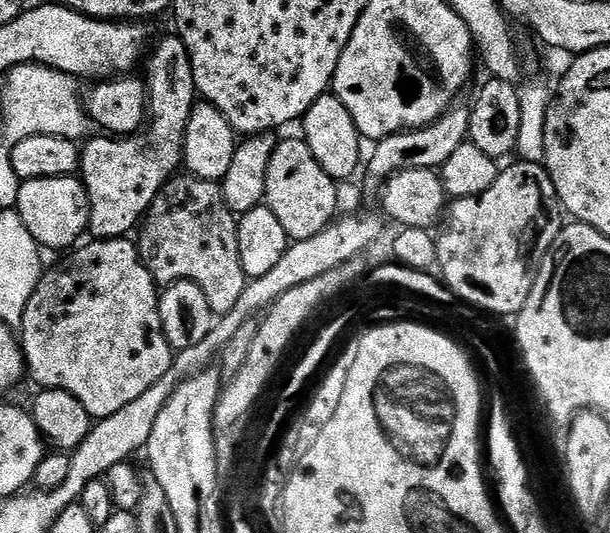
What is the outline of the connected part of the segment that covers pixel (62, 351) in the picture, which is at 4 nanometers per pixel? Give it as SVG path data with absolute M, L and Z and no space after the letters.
M126 237L91 242L91 245L75 248L66 255L71 257L64 258L55 269L47 268L43 272L32 299L28 299L20 340L29 380L34 380L39 390L68 391L84 403L84 411L88 411L91 419L101 419L116 415L120 407L128 407L132 399L140 399L148 387L164 379L174 362L174 353L160 323L159 286L144 267L137 244Z

